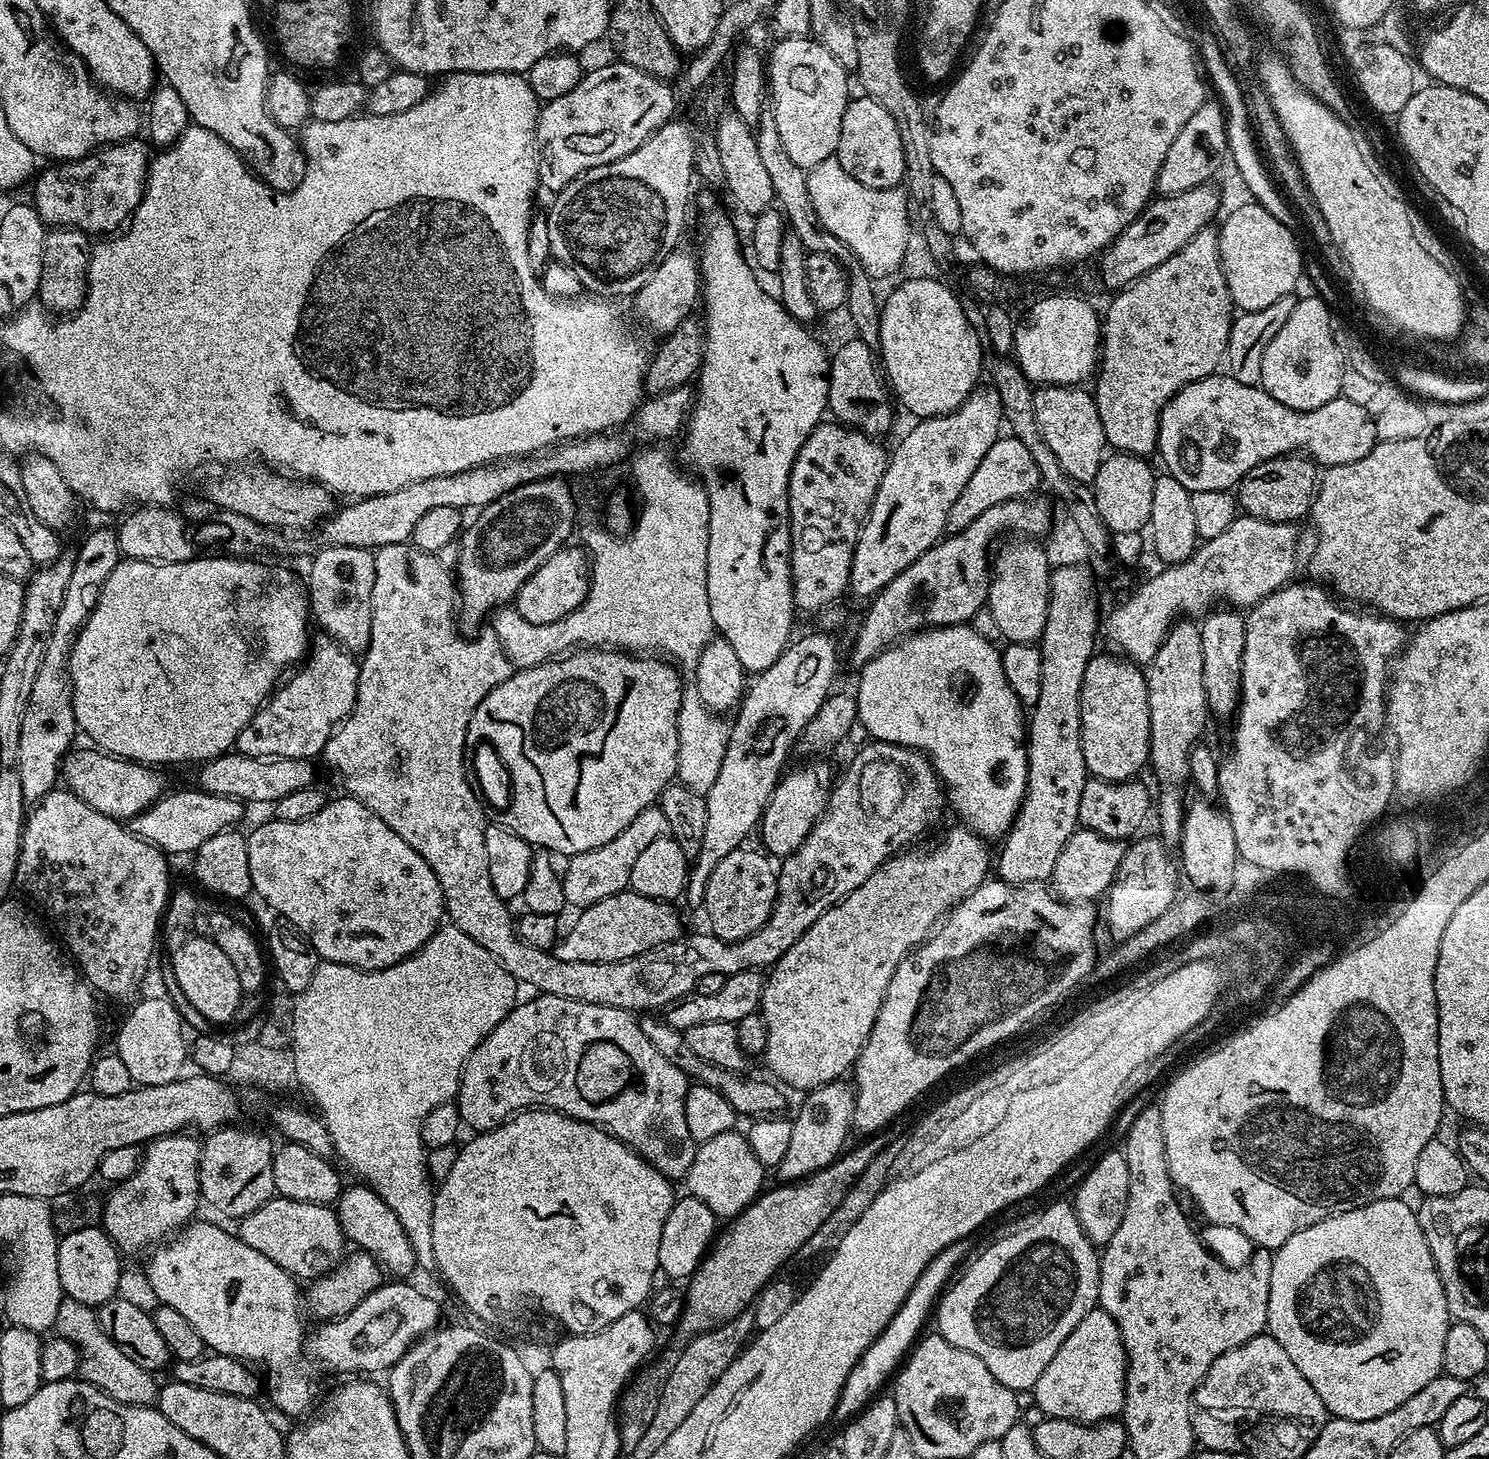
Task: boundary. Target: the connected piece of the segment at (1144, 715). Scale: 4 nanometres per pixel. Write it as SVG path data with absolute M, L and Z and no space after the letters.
M1120 654L1093 655L1082 678L1080 733L1082 758L1098 780L1131 780L1150 760L1150 702L1146 672Z

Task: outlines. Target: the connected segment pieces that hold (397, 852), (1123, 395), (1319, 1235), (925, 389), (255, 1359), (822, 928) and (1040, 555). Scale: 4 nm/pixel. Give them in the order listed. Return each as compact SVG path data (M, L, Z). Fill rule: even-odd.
M344 794L341 797L341 800L329 799L328 805L322 810L318 810L318 814L314 814L314 818L306 818L302 822L282 822L275 818L268 818L265 824L260 824L253 832L247 833L252 887L258 894L262 894L266 898L276 911L277 917L293 924L306 937L321 961L354 966L367 972L380 972L383 968L394 966L414 955L436 932L437 928L441 927L446 916L442 886L438 886L438 878L434 878L434 870L430 870L430 866L426 866L426 858L422 858L422 854L418 854L418 850L414 850L414 846L402 842L402 838L398 838L398 834L394 834L394 830L390 830L390 826L386 826L386 822L382 822L382 818L378 818L378 814L374 814L374 810L370 810L350 795Z
M1209 226L1198 230L1198 234L1194 234L1178 254L1166 258L1162 266L1154 266L1154 270L1138 277L1127 288L1119 289L1113 296L1116 297L1109 302L1108 309L1102 312L1102 359L1094 387L1098 418L1102 418L1105 441L1111 447L1113 444L1116 452L1148 458L1158 448L1160 415L1166 402L1170 402L1174 394L1190 382L1213 375L1219 364L1221 367L1228 351L1234 305L1220 265L1217 229Z
M1400 1198L1379 1200L1349 1212L1340 1212L1314 1226L1306 1226L1306 1230L1298 1230L1294 1238L1286 1238L1286 1242L1282 1247L1275 1249L1272 1257L1267 1335L1275 1338L1278 1346L1286 1350L1290 1362L1294 1362L1298 1370L1302 1370L1302 1378L1306 1378L1306 1382L1314 1386L1318 1398L1322 1398L1329 1413L1342 1420L1369 1420L1382 1414L1390 1414L1390 1410L1398 1410L1398 1406L1402 1406L1406 1398L1418 1394L1422 1386L1434 1382L1434 1378L1442 1372L1442 1346L1446 1346L1446 1334L1450 1323L1446 1294L1442 1290L1442 1282L1434 1266L1434 1254L1430 1254L1426 1234L1422 1234L1422 1226L1418 1222L1413 1205L1403 1204L1404 1202Z
M907 277L904 279L901 279L902 281L901 284L898 285L897 288L894 289L893 292L890 293L888 297L885 295L882 300L882 311L880 314L880 347L878 349L878 356L879 356L879 359L882 361L882 372L883 372L883 375L886 377L887 383L890 385L891 391L894 393L895 399L898 401L898 404L899 404L898 399L900 399L901 406L904 407L906 411L913 412L914 414L913 417L916 417L916 418L923 418L926 416L941 416L942 414L946 414L947 412L954 411L954 409L956 409L956 407L958 407L962 403L962 401L970 395L973 388L977 387L979 380L976 380L976 379L978 379L980 376L980 364L982 364L982 357L980 353L979 340L976 337L975 330L971 328L971 324L967 320L966 314L963 313L963 308L960 305L961 297L957 294L955 295L954 293L952 293L951 290L948 289L947 286L944 285L941 280L942 279L940 278L930 278L930 277Z
M193 1219L179 1229L180 1240L169 1239L161 1252L151 1253L153 1256L148 1260L148 1284L152 1287L153 1294L157 1296L160 1304L178 1310L182 1318L190 1321L190 1326L198 1330L198 1338L202 1338L205 1349L218 1356L233 1356L252 1366L264 1364L268 1371L266 1396L268 1392L273 1406L281 1408L288 1416L303 1417L313 1407L317 1396L312 1389L311 1378L300 1365L306 1339L306 1308L302 1303L302 1288L299 1288L301 1285L297 1277L282 1270L278 1262L270 1262L266 1254L258 1254L258 1250L246 1246L246 1242L242 1242L239 1235L232 1233L231 1236L226 1229L200 1219Z
M955 827L950 829L945 836L938 837L933 844L926 845L925 848L912 846L893 856L891 860L887 860L881 868L874 870L874 874L870 874L870 878L866 878L866 882L862 882L862 886L858 886L858 890L854 890L844 900L840 900L830 910L826 910L826 914L822 914L822 918L818 918L818 922L814 922L814 926L810 926L810 930L806 930L806 934L802 934L802 938L798 938L798 942L794 942L794 946L790 946L790 950L786 950L786 954L782 954L778 963L772 965L764 981L764 993L759 1010L768 1027L762 1060L768 1063L769 1070L773 1072L771 1075L781 1085L787 1086L789 1084L792 1088L811 1090L821 1088L823 1084L828 1084L834 1079L847 1077L850 1069L855 1065L856 1059L860 1056L864 1043L870 1038L874 1018L878 1018L878 1010L884 1001L886 986L890 986L890 978L894 978L894 970L898 970L898 966L905 960L909 952L919 948L932 935L943 917L947 916L957 904L962 903L979 884L984 883L989 875L989 845L981 836L977 836L968 828Z
M1008 538L1004 542L1005 544L1000 549L998 549L999 547L995 549L994 559L990 564L990 583L988 585L986 611L994 614L995 631L1000 631L1005 636L1003 639L1007 643L1036 644L1046 630L1053 569L1047 560L1043 543L1037 542L1032 538Z

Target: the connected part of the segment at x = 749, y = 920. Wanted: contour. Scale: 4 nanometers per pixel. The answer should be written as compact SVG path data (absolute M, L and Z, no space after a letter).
M741 846L735 848L710 874L704 891L702 911L708 915L711 935L719 940L741 940L758 930L770 918L776 901L777 869L763 851Z

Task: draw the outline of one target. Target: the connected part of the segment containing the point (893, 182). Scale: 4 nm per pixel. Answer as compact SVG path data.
M867 94L849 99L842 114L842 134L838 134L838 146L834 157L862 186L871 188L895 188L905 179L904 147L902 134L898 134L898 122L890 118L890 110L872 100Z

